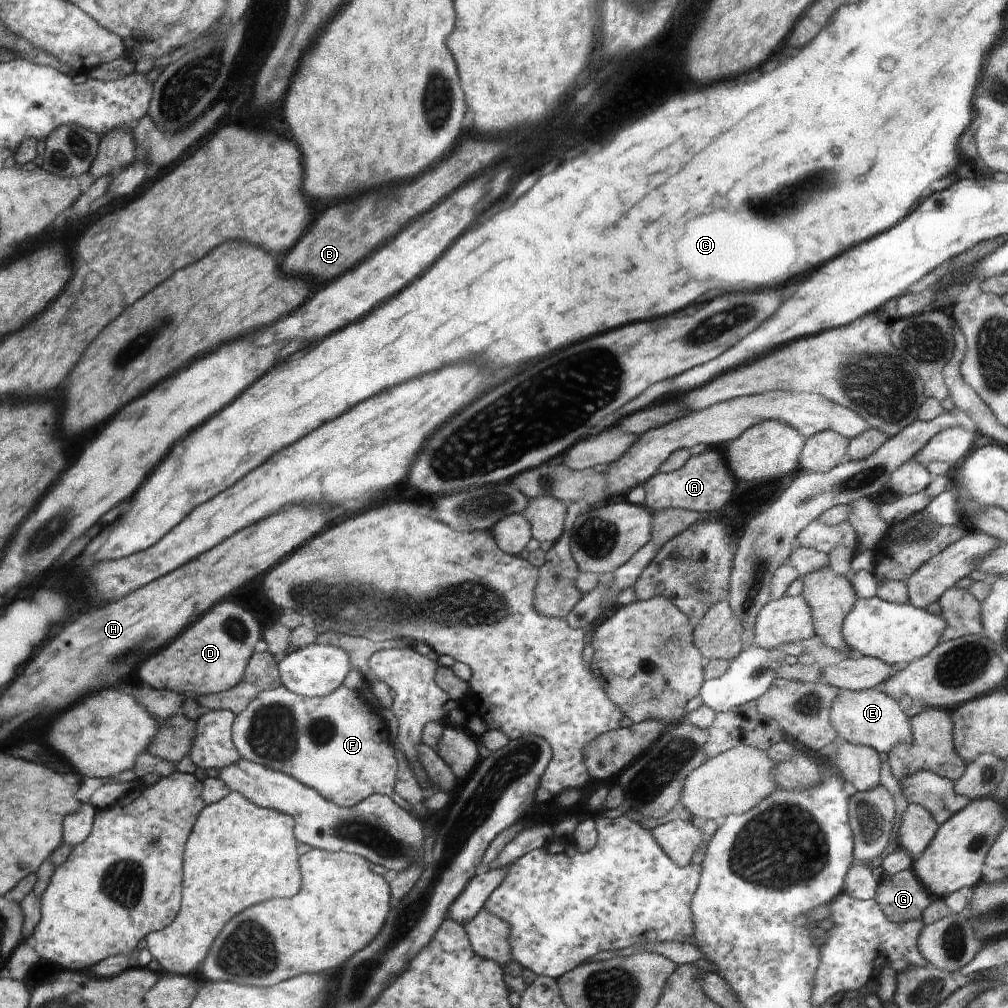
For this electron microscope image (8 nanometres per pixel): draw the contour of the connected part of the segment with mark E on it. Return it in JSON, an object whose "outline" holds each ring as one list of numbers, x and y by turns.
{"outline":[[878,687,862,691,839,689,839,696,831,706,831,722,839,731,840,740,862,744,879,753,890,753,896,745,912,744,914,737,912,724,898,706,898,701]]}

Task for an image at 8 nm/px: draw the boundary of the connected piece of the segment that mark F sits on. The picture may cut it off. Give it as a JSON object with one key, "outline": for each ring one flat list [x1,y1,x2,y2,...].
{"outline":[[282,684,278,688,263,690,236,715,233,731,241,759,283,771,338,806,351,807,371,794,389,796,395,792,397,760,390,744,388,725,365,695,345,685,320,698,294,694]]}

